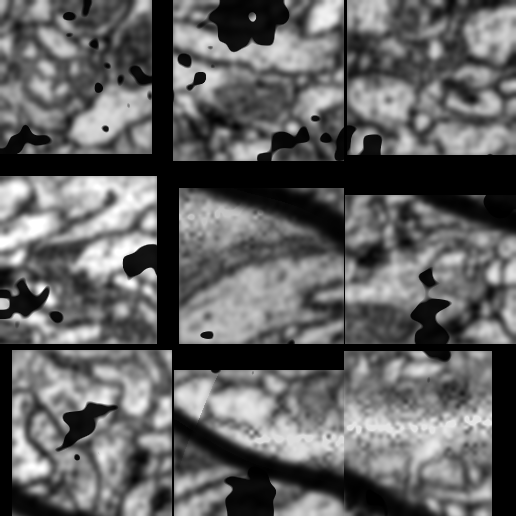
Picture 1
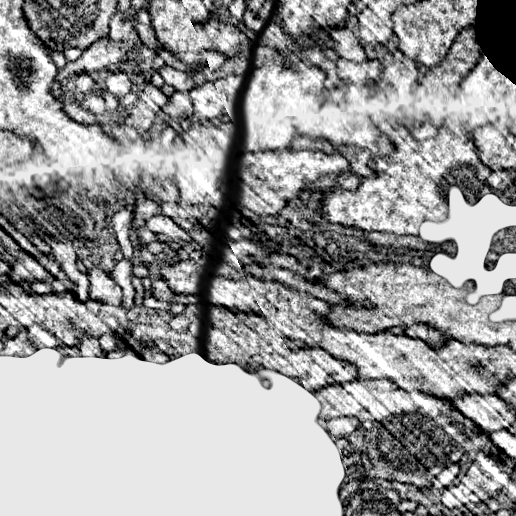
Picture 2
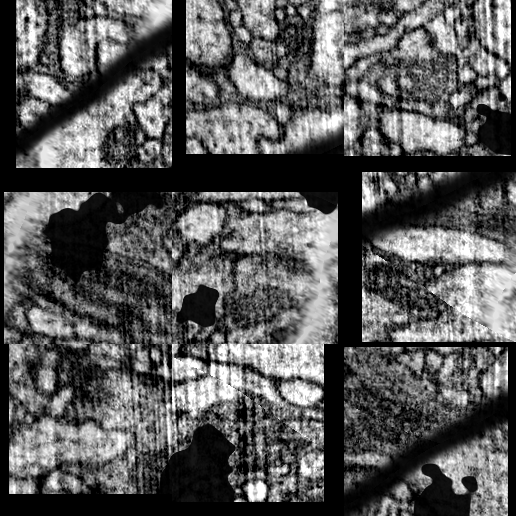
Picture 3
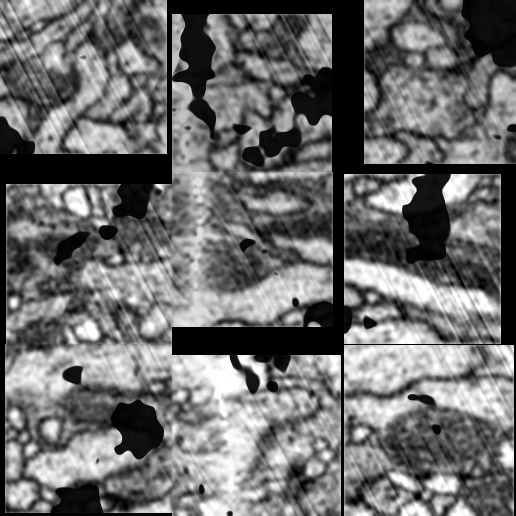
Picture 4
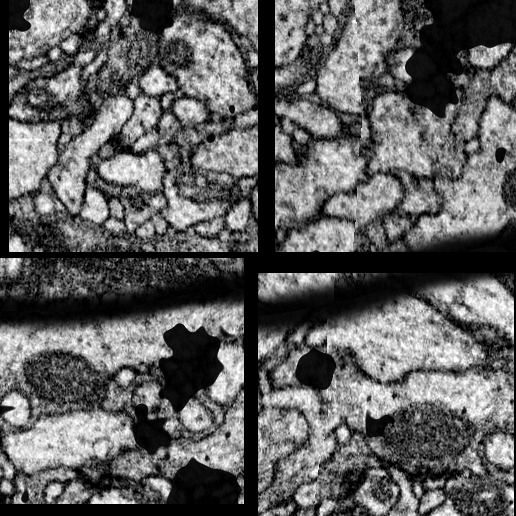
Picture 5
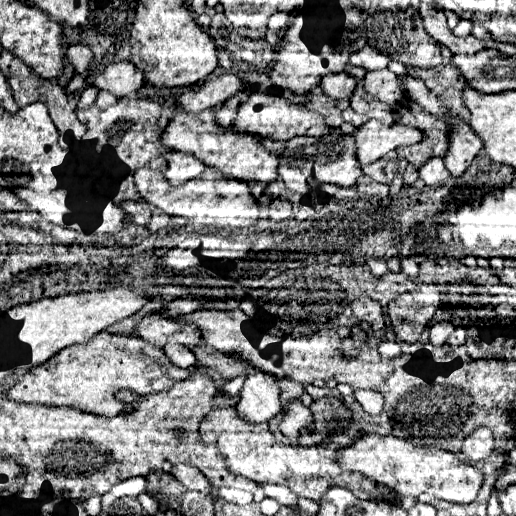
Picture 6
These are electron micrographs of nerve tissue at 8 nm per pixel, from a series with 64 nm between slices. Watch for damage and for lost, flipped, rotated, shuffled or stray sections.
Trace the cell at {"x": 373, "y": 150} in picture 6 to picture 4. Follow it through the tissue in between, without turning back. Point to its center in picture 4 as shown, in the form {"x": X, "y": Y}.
{"x": 88, "y": 137}

